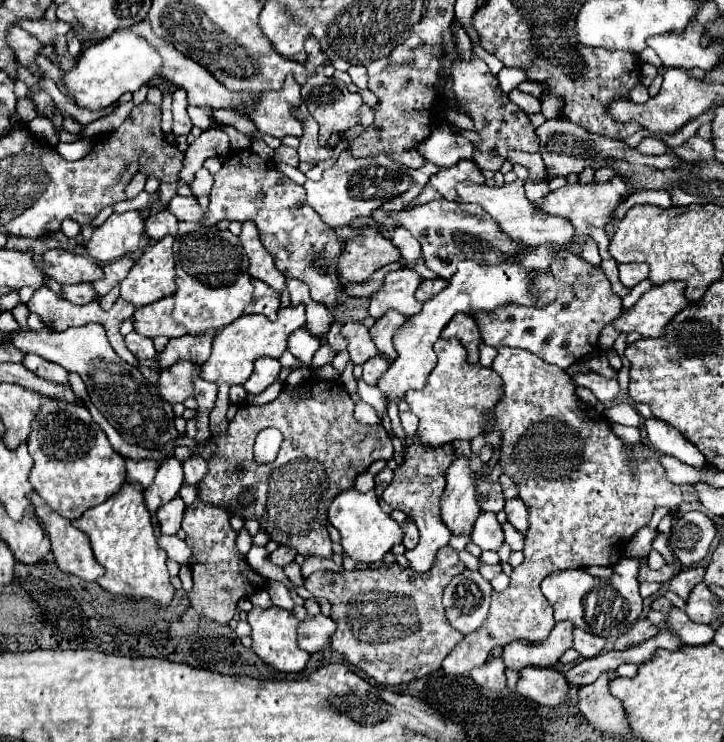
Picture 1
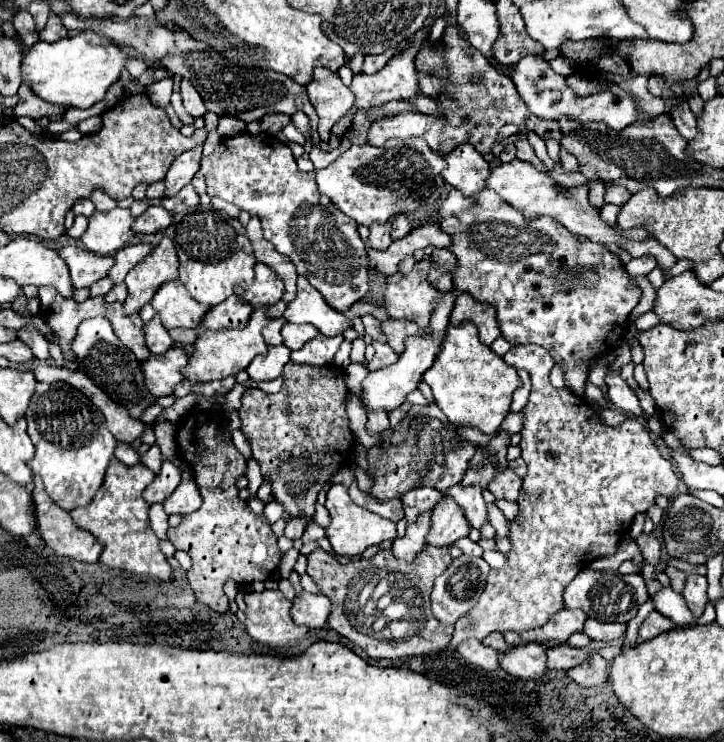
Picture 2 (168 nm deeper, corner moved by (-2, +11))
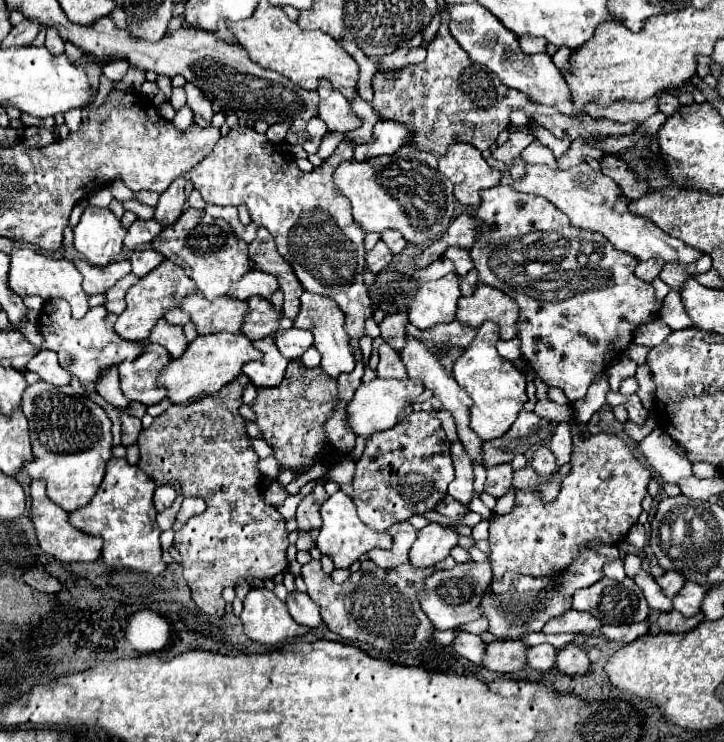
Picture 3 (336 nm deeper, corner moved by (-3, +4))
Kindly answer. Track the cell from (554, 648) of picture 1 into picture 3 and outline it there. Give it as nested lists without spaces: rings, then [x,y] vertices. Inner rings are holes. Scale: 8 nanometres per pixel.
[[[569,609],[563,615],[547,621],[543,627],[543,633],[593,633],[599,627],[601,623],[593,619],[593,615]]]

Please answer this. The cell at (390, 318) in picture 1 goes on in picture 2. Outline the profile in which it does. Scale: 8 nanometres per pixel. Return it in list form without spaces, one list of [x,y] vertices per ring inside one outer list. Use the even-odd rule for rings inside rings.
[[[388,320],[382,324],[382,330],[388,336],[388,344],[392,346],[392,350],[396,354],[404,352],[404,340],[408,336],[424,336],[426,334],[418,324],[412,324],[408,320]]]

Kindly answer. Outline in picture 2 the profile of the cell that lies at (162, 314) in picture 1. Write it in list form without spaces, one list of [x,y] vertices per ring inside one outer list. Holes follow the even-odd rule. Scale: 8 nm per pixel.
[[[170,280],[160,286],[156,296],[150,302],[160,318],[162,324],[170,328],[198,328],[204,320],[210,306],[196,302],[190,292],[182,286],[180,280]]]

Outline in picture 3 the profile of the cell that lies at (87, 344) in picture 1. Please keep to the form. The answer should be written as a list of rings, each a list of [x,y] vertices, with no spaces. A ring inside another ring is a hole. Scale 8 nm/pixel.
[[[117,365],[105,369],[105,371],[97,377],[97,393],[99,393],[107,403],[111,403],[113,407],[117,407],[117,409],[123,407],[123,409],[127,409],[129,399],[121,393]]]

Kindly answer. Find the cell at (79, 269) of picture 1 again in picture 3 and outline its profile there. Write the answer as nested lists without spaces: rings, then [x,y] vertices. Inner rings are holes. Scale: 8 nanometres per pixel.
[[[75,259],[73,265],[79,269],[83,275],[83,291],[87,295],[95,293],[105,293],[109,287],[113,287],[121,277],[131,273],[131,263],[129,261],[113,261],[105,267],[93,267],[87,261]]]

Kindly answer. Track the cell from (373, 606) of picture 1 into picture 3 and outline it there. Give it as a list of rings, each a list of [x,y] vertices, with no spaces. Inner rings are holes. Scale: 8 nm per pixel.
[[[309,561],[301,569],[307,585],[307,595],[321,607],[325,625],[339,637],[351,643],[367,643],[375,651],[413,651],[433,639],[435,627],[429,623],[425,611],[417,603],[417,591],[435,567],[413,567],[411,563],[383,571],[373,561],[361,563],[361,569],[351,573],[345,583],[335,583],[331,575],[323,573],[319,561]]]

